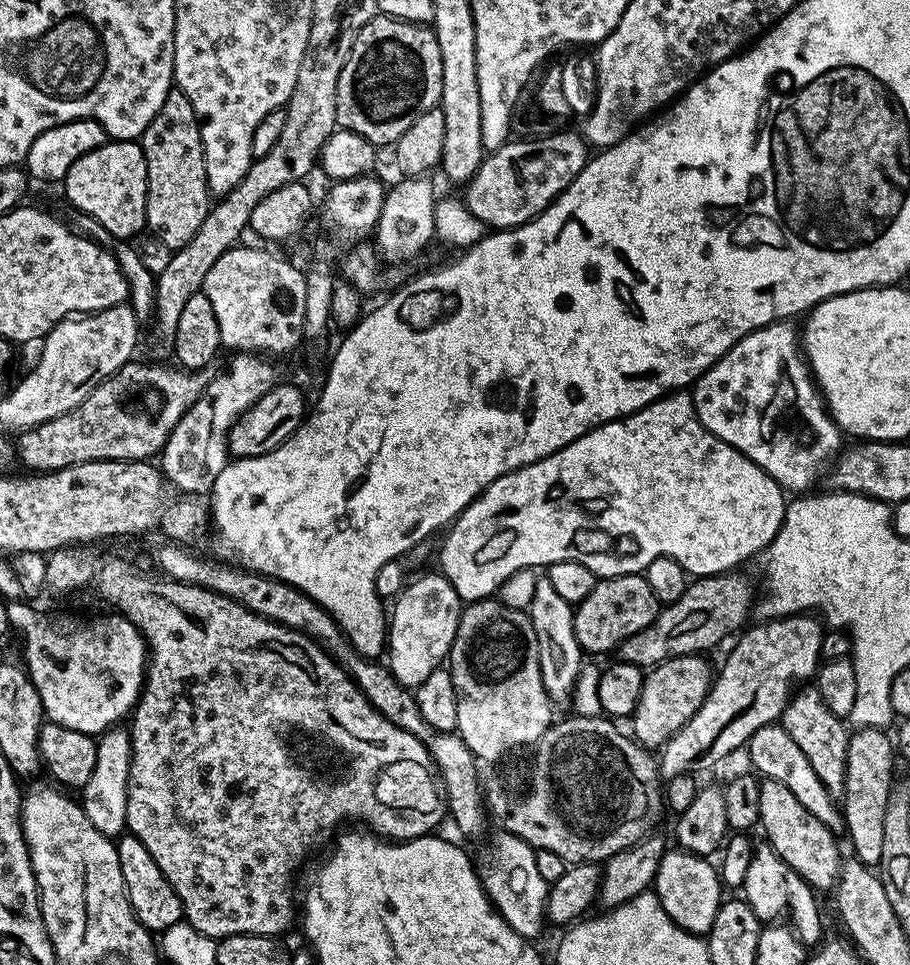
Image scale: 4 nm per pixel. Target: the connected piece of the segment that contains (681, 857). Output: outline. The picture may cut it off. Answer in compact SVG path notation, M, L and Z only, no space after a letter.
M675 851L664 853L654 881L655 894L662 902L662 910L670 914L676 925L688 932L707 934L710 926L714 926L714 914L718 914L722 903L722 881L717 865L695 852Z

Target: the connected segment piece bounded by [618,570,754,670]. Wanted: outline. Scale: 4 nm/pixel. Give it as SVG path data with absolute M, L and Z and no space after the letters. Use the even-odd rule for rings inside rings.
M739 571L722 572L718 576L693 579L685 592L672 604L663 605L656 613L656 621L626 638L618 649L619 659L642 670L679 656L708 654L727 636L735 637L749 623L748 612L753 611L752 584Z

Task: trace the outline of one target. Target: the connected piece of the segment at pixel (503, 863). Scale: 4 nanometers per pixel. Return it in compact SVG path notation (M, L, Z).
M500 830L488 848L484 865L479 865L480 882L484 893L496 908L496 913L511 928L532 942L543 928L546 928L546 909L548 907L549 884L538 874L534 850L524 840L514 834Z

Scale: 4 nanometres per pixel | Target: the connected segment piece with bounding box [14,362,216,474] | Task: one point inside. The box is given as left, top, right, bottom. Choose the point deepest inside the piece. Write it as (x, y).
(125, 418)

